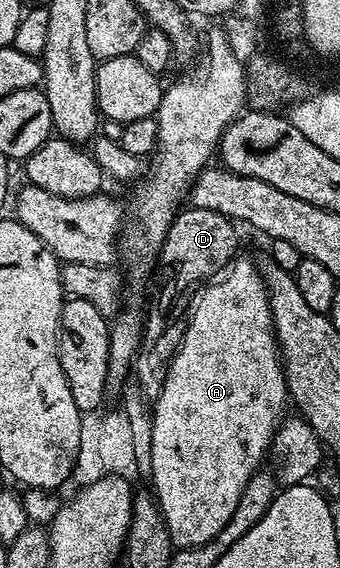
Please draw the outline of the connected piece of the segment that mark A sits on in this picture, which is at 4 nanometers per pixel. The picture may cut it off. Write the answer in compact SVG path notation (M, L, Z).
M234 260L228 272L220 279L214 280L208 288L196 298L195 304L192 306L181 346L177 348L177 354L173 356L173 361L165 376L163 391L155 398L154 405L157 406L153 409L153 430L149 433L149 469L153 472L151 489L157 498L157 506L161 508L161 513L165 516L167 531L177 549L199 547L203 543L215 539L215 535L219 535L219 531L223 531L223 527L227 527L227 519L231 519L231 515L235 515L235 507L239 504L239 495L243 495L243 487L252 479L253 474L262 468L261 459L273 444L273 434L276 433L278 425L283 420L283 414L286 412L286 410L284 411L285 401L287 405L290 400L289 388L285 382L285 366L281 364L277 337L273 333L269 294L265 291L265 284L261 282L261 276L257 274L256 264L252 260Z

